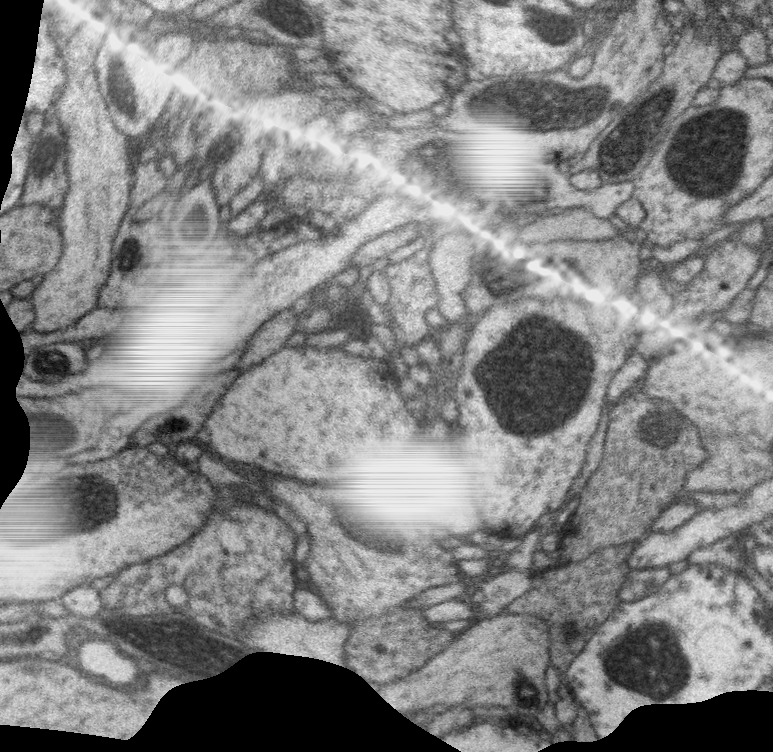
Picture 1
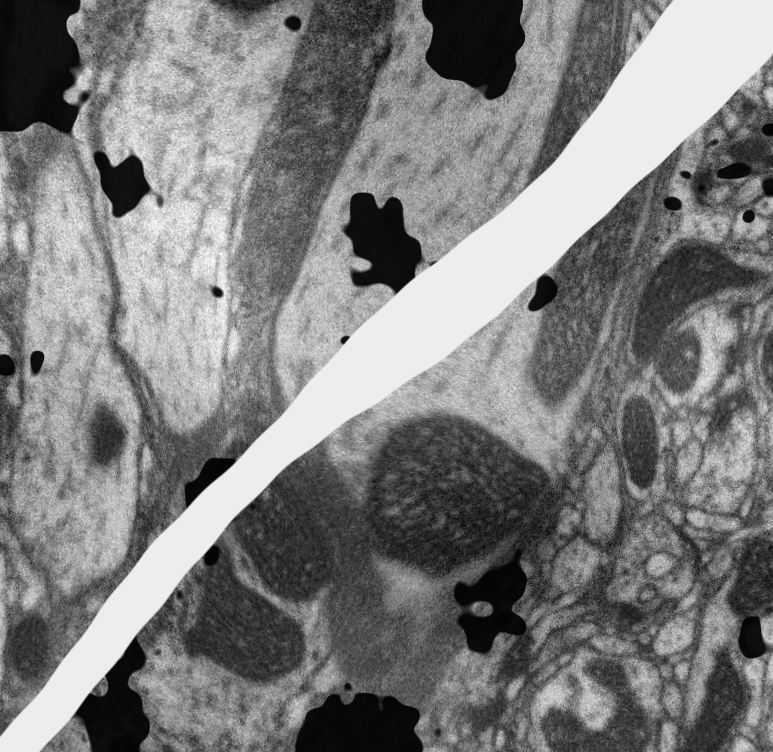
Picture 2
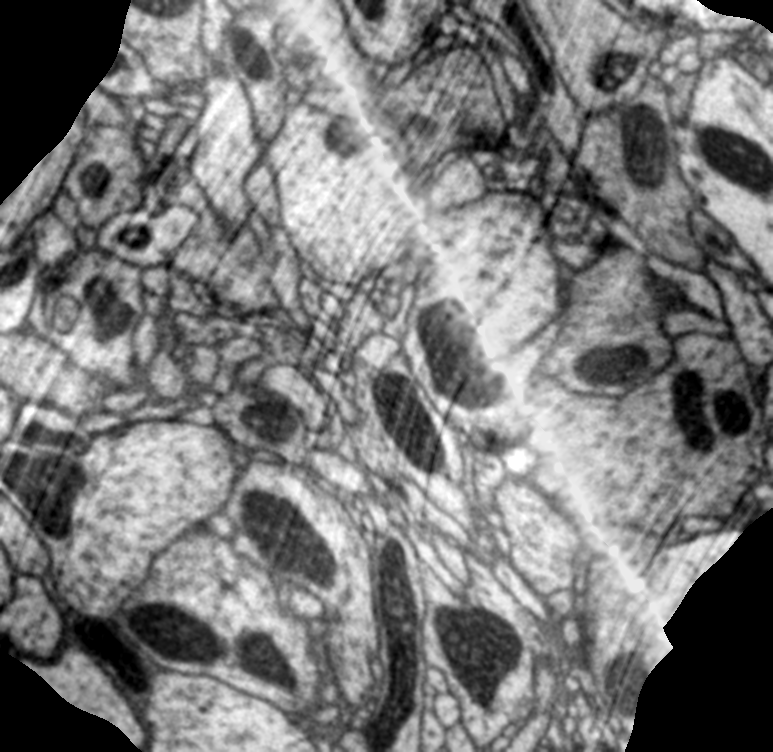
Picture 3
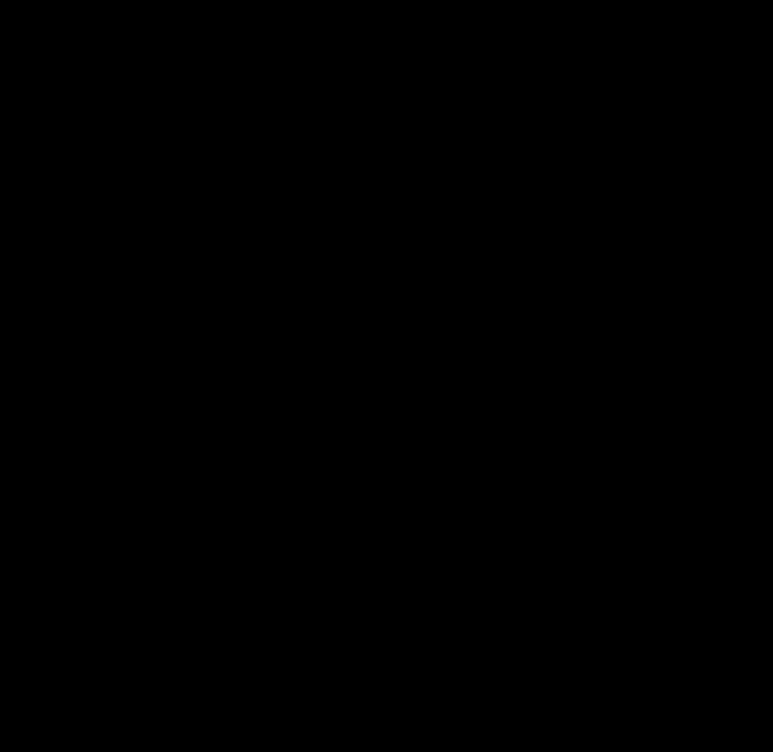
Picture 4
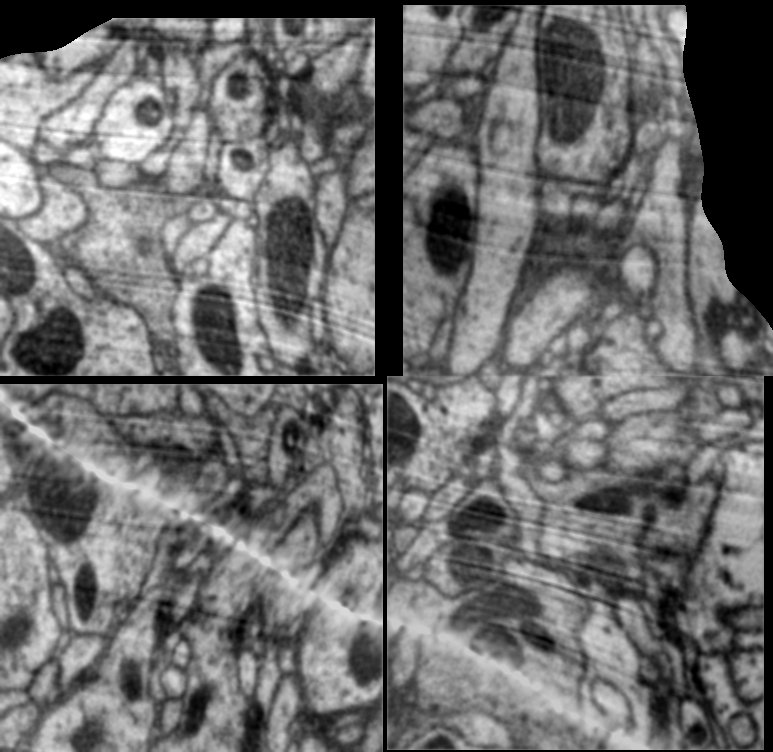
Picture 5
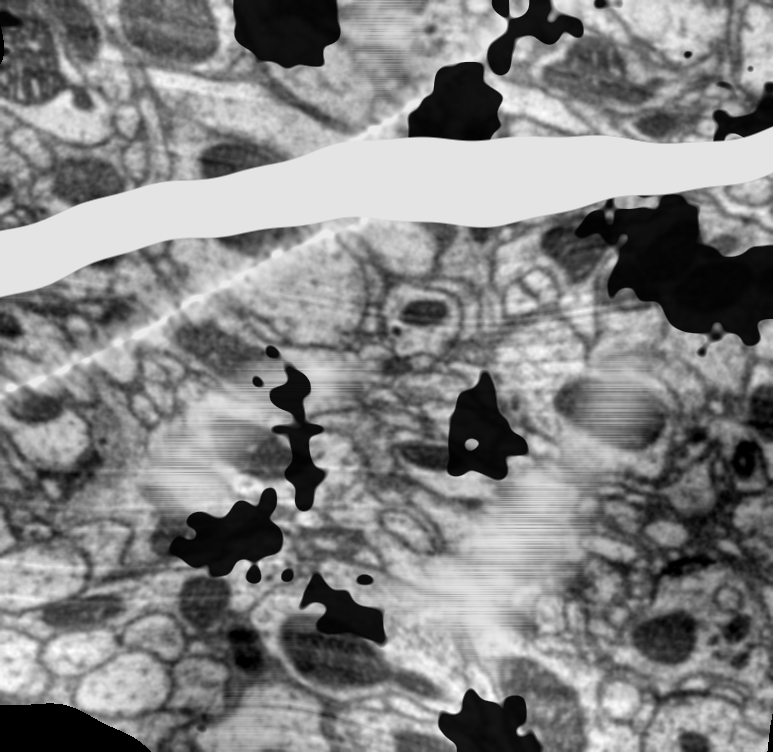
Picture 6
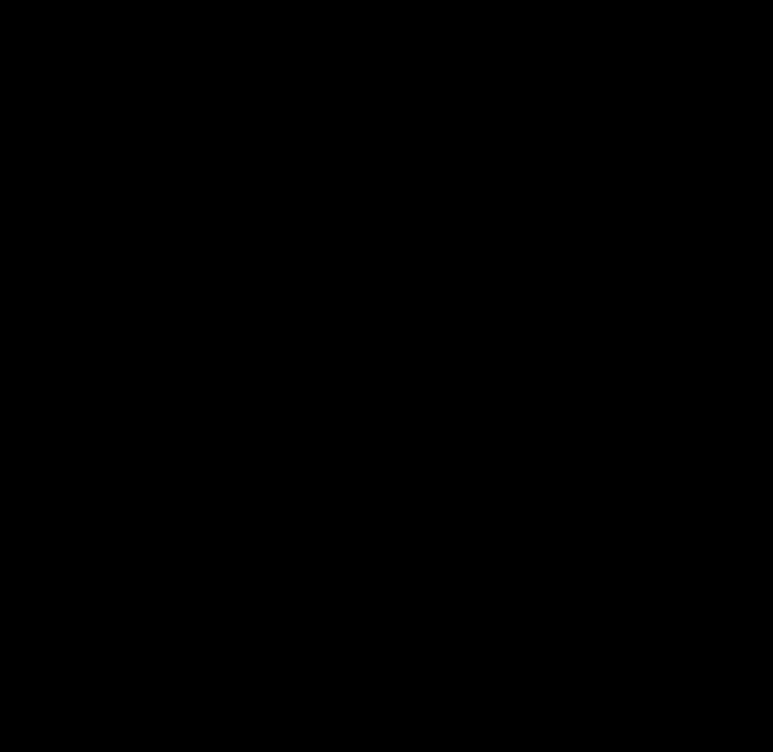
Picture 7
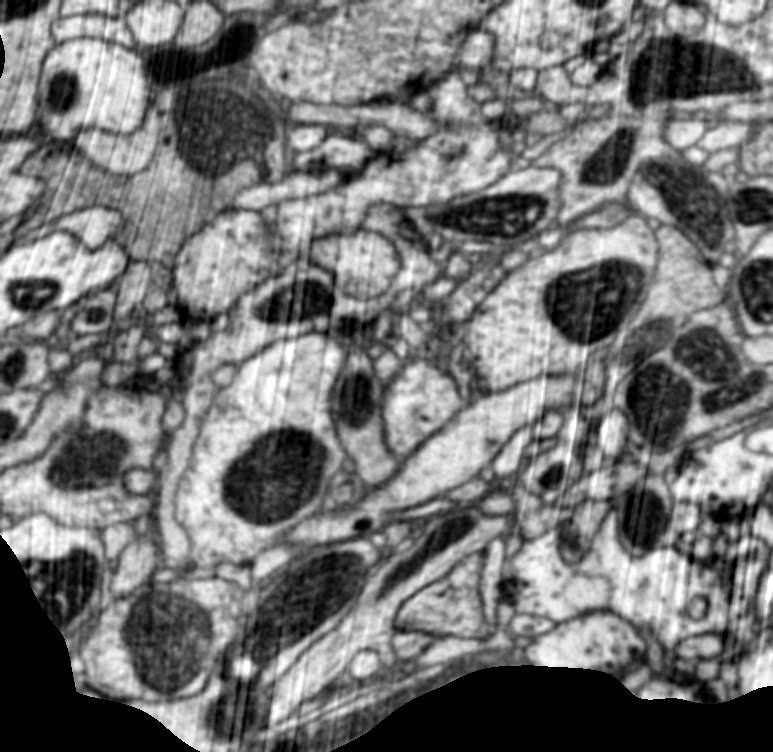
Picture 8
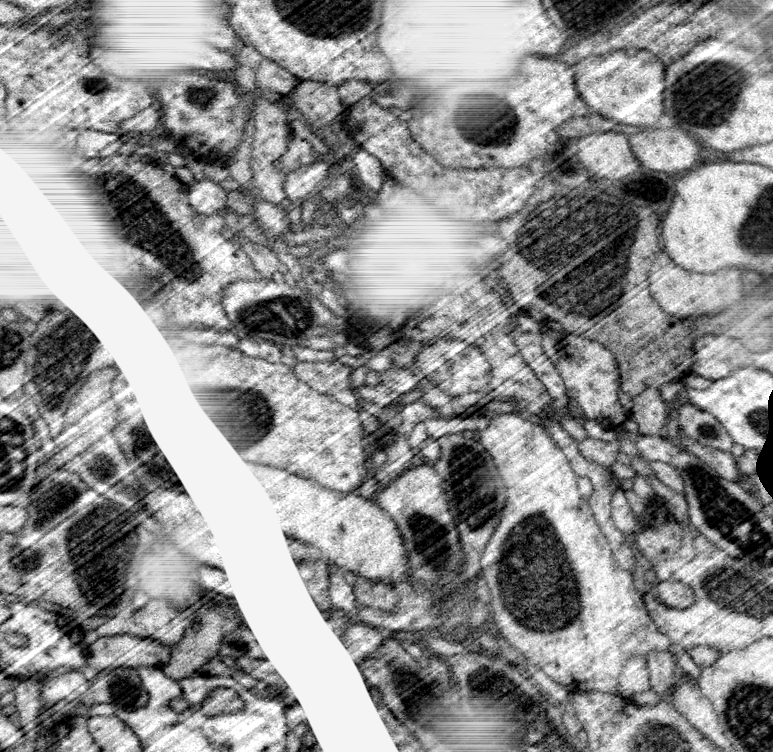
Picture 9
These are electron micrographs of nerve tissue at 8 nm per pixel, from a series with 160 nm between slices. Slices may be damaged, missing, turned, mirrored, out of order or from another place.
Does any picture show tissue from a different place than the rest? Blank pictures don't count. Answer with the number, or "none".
2

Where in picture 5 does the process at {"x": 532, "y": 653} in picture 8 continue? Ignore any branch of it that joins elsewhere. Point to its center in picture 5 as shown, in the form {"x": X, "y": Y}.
{"x": 750, "y": 552}

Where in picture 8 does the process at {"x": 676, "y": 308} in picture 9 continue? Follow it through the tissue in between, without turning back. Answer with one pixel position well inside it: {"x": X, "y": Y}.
{"x": 132, "y": 154}

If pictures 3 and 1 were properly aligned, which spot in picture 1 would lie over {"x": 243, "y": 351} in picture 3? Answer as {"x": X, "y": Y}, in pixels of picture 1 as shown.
{"x": 351, "y": 184}

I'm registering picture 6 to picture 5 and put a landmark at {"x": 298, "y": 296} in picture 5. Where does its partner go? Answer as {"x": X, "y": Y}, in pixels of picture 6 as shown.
{"x": 262, "y": 362}

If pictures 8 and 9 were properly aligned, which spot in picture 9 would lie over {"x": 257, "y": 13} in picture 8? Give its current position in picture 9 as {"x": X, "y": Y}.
{"x": 541, "y": 131}

